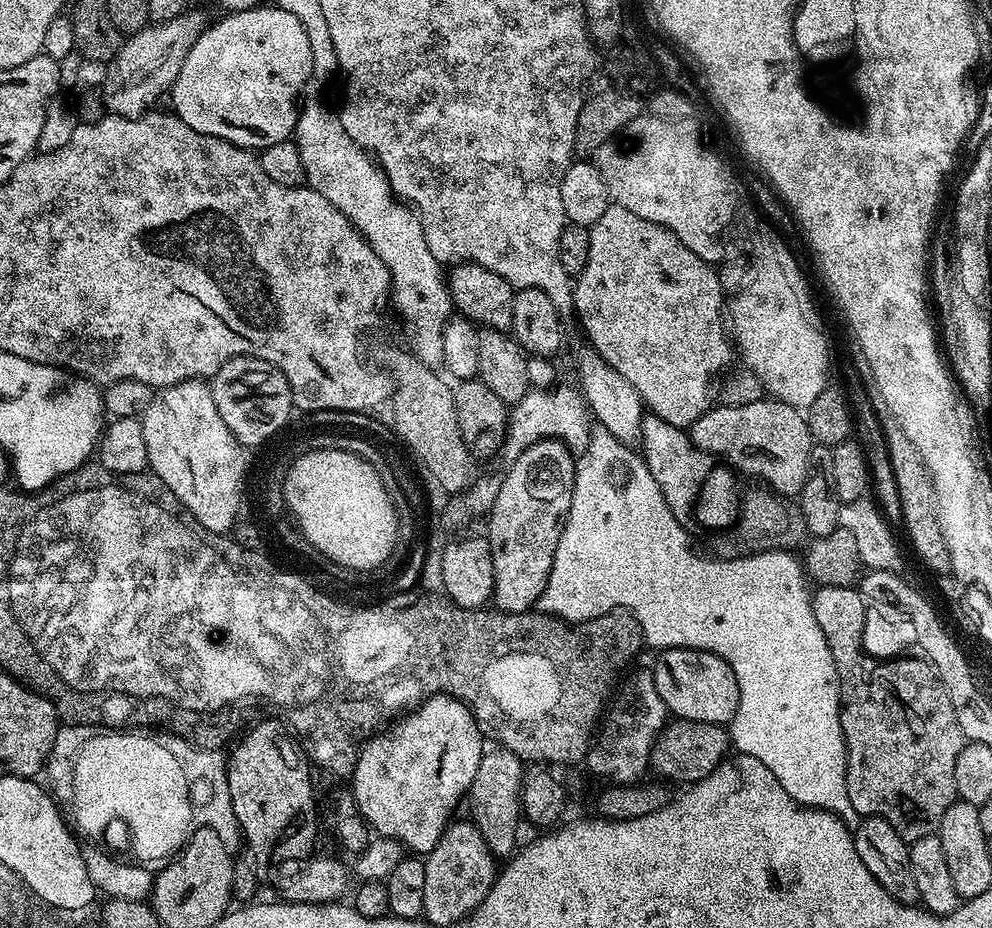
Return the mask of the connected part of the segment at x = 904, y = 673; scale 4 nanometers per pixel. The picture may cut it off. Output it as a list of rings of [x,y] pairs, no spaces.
[[[826,584],[817,587],[811,593],[812,609],[814,618],[818,622],[818,630],[822,630],[822,638],[826,638],[826,646],[830,646],[832,661],[836,667],[836,679],[840,690],[840,725],[844,735],[844,749],[846,750],[846,794],[848,795],[848,808],[857,812],[857,817],[881,816],[886,822],[890,822],[892,829],[900,835],[904,841],[911,842],[931,836],[939,829],[942,822],[942,814],[950,810],[950,806],[955,804],[958,797],[956,794],[956,783],[954,782],[954,762],[958,762],[958,754],[964,749],[966,743],[962,730],[959,729],[958,720],[954,714],[954,708],[950,704],[947,692],[940,684],[936,673],[933,672],[931,664],[923,659],[917,660],[875,660],[872,656],[867,656],[860,649],[860,643],[866,640],[866,613],[864,611],[864,599],[859,591],[855,592],[855,587],[843,584],[834,586]]]

